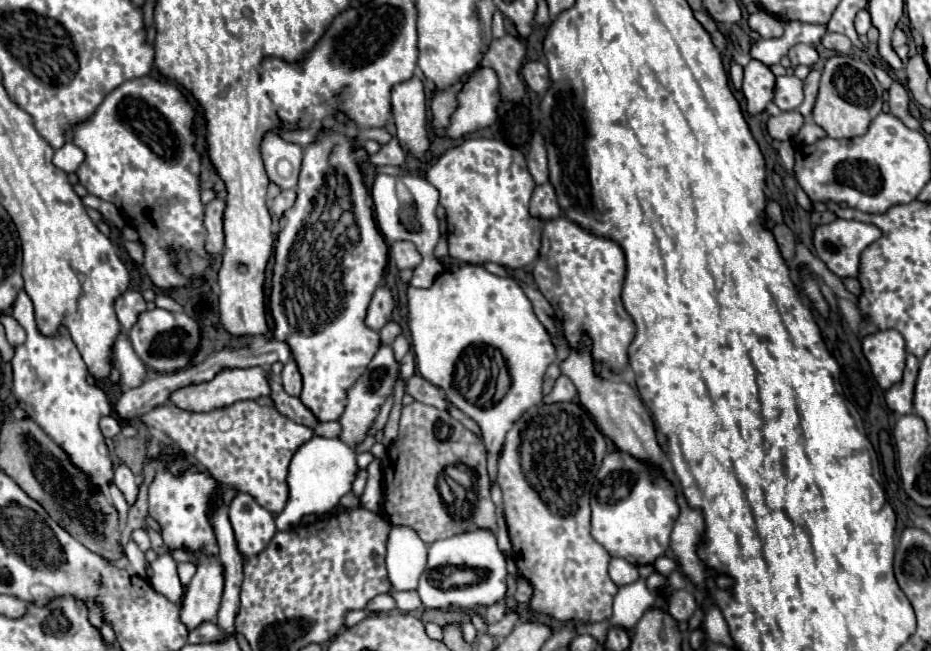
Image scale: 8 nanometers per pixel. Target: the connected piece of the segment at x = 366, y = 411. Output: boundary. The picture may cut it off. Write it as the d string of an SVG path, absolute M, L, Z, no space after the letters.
M381 346L379 352L373 356L371 364L367 366L367 370L365 370L365 372L359 376L359 380L349 388L345 412L343 412L341 418L339 418L339 422L341 422L341 436L339 436L339 438L341 438L345 444L349 444L351 448L355 448L357 444L361 444L361 442L367 438L367 434L369 434L369 430L371 430L375 418L379 416L379 410L381 410L385 398L393 392L393 386L395 386L395 380L397 380L397 372L399 372L399 364L397 364L395 358L393 358L391 346Z

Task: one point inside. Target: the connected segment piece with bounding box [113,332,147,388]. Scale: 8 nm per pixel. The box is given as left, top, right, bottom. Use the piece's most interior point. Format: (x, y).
(133, 373)

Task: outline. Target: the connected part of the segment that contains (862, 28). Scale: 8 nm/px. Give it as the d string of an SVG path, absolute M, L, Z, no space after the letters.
M861 10L857 16L855 16L855 30L857 34L867 34L867 30L871 28L871 18L869 18L869 12L867 10Z

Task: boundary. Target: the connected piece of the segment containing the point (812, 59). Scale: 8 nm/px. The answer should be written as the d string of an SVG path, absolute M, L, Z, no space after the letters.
M795 44L791 50L789 50L789 60L793 66L799 66L799 64L805 64L805 66L813 66L819 56L815 52L813 46L809 44Z

